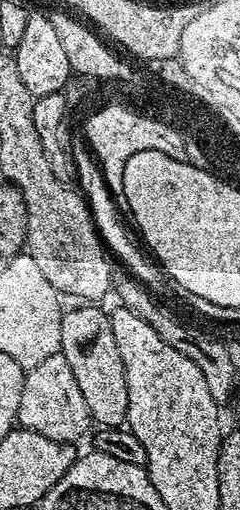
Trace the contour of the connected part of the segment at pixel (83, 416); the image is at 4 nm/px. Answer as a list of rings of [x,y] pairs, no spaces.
[[[58,352],[49,355],[48,359],[36,367],[25,370],[24,387],[20,391],[20,407],[17,424],[28,431],[36,431],[36,435],[44,435],[44,439],[69,441],[78,443],[82,436],[89,434],[92,420],[88,406],[84,403],[83,392],[72,373],[65,356]]]

